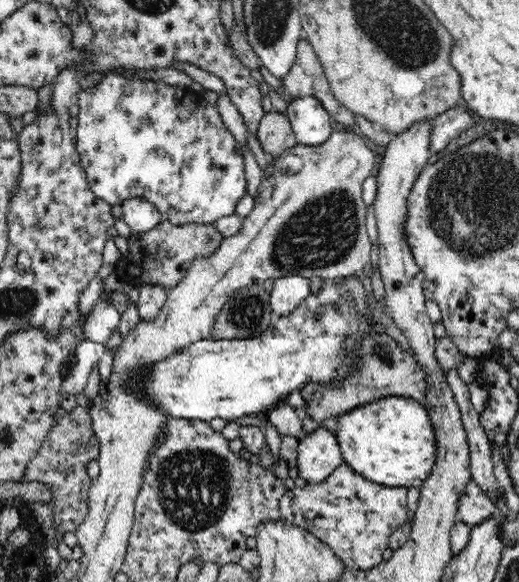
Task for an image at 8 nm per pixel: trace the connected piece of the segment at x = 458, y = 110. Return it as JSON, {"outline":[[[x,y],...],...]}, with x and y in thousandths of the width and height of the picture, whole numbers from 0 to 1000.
{"outline":[[[877,180],[857,192],[844,196],[834,206],[834,230],[830,230],[830,265],[857,254],[873,237],[882,237],[888,227],[915,216],[915,203],[908,192]]]}

